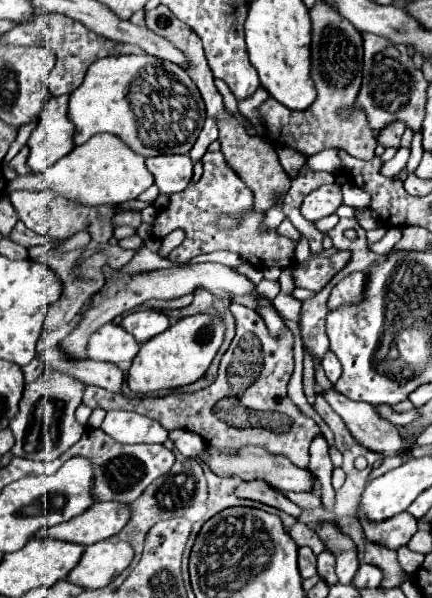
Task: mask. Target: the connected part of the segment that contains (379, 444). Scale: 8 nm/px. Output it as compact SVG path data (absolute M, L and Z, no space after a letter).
M334 385L322 393L328 405L344 419L346 427L352 431L358 443L362 443L372 451L380 451L384 455L396 455L408 451L408 447L404 447L398 435L396 425L392 425L386 419L380 419L380 415L372 405L344 397L334 389Z

